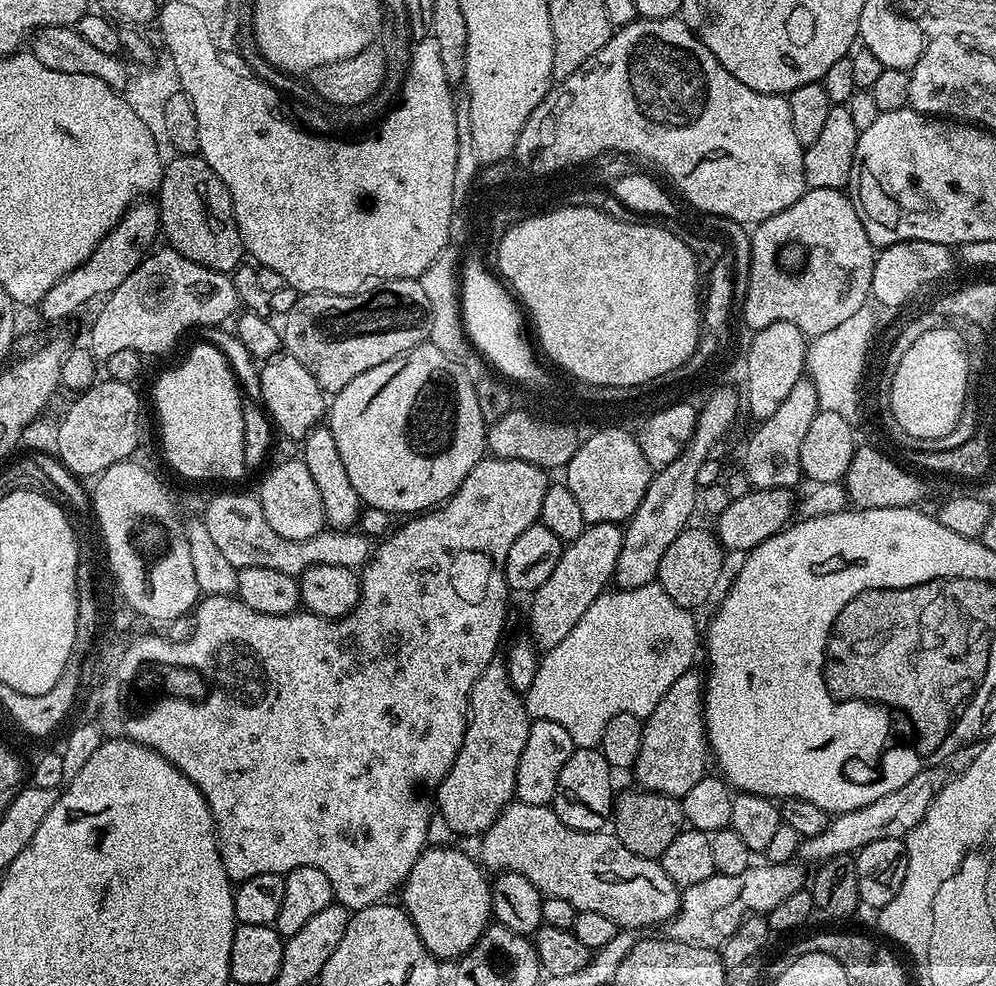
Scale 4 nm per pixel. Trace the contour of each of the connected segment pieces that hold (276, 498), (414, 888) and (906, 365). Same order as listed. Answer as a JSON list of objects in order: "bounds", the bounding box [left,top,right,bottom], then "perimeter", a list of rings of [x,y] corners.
[{"bounds":[258,459,325,540],"perimeter":[[[303,459],[284,460],[281,464],[274,465],[260,484],[258,499],[262,506],[262,514],[266,514],[266,522],[270,522],[270,527],[277,534],[282,534],[282,538],[305,540],[325,531],[322,494],[318,494],[318,485],[314,483],[310,470],[306,470]]]},{"bounds":[402,846,492,961],"perimeter":[[[428,846],[404,879],[402,907],[418,930],[418,938],[437,961],[455,961],[470,951],[489,927],[492,885],[485,869],[456,846]]]},{"bounds":[892,329,964,438],"perimeter":[[[956,329],[929,330],[915,339],[893,372],[892,415],[898,426],[914,438],[942,438],[954,430],[952,420],[960,412],[960,396],[964,396],[964,352],[960,352]]]}]

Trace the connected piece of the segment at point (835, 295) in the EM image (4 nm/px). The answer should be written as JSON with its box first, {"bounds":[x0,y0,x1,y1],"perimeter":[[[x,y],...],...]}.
{"bounds":[742,188,878,338],"perimeter":[[[808,188],[794,206],[766,218],[751,229],[752,261],[748,289],[742,298],[744,324],[749,330],[774,322],[790,322],[813,338],[850,321],[869,303],[878,252],[870,242],[851,199],[839,188]]]}

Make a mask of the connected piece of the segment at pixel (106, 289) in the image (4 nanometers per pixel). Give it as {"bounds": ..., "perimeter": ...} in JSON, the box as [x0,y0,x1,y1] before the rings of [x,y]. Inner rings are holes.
{"bounds":[38,198,161,320],"perimeter":[[[144,198],[133,204],[123,218],[101,238],[90,258],[86,258],[77,268],[56,280],[38,303],[38,310],[46,319],[64,320],[67,316],[74,315],[83,304],[107,298],[115,288],[122,286],[122,282],[126,282],[126,278],[130,278],[130,274],[134,274],[136,267],[157,243],[156,236],[158,240],[158,233],[161,231],[159,207],[150,201],[151,199]]]}

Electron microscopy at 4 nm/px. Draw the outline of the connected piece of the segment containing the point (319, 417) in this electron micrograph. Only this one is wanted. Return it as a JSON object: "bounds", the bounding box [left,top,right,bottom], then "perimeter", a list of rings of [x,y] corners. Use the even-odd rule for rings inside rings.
{"bounds":[260,354,326,442],"perimeter":[[[277,354],[263,365],[260,372],[260,396],[273,425],[284,436],[296,442],[303,441],[310,429],[317,427],[326,416],[326,396],[314,382],[314,374],[298,362],[298,358]],[[325,399],[325,400],[324,400]]]}

